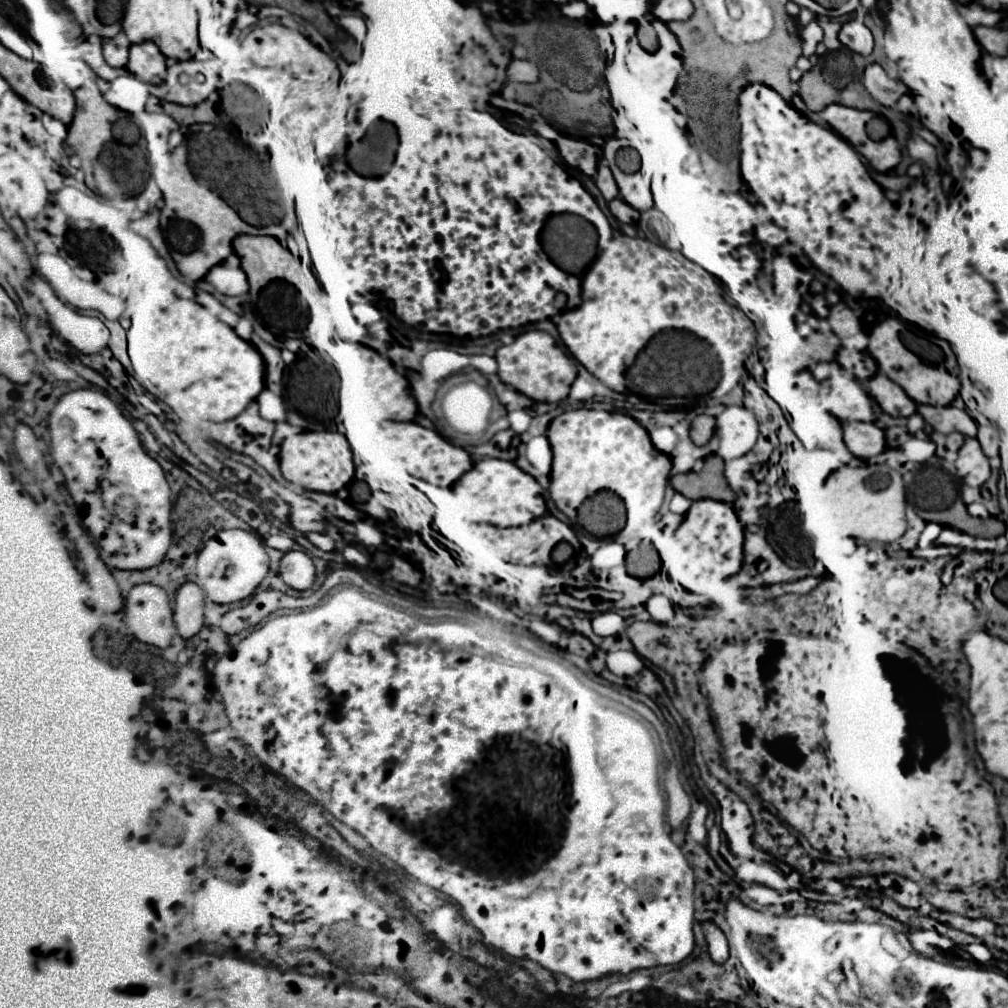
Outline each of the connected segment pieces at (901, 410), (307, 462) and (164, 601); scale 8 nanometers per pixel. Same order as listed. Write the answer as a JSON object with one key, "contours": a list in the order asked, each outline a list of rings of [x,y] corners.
{"contours":[[[[875,373],[867,383],[867,391],[891,417],[911,417],[917,411],[917,405],[885,373]]],[[[303,431],[291,437],[285,437],[279,451],[279,467],[287,481],[301,485],[309,491],[321,491],[321,493],[335,493],[341,487],[345,487],[353,473],[355,465],[351,459],[351,447],[341,433],[331,431]]],[[[151,583],[135,585],[125,599],[125,623],[139,641],[169,647],[175,635],[169,595]]]]}

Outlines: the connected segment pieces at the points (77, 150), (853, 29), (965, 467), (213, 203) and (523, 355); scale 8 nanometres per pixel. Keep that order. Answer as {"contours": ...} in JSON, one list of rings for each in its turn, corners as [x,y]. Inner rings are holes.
{"contours":[[[[95,83],[91,89],[77,89],[75,91],[75,99],[77,99],[77,111],[75,117],[67,129],[67,139],[65,139],[65,147],[69,153],[77,155],[81,161],[81,169],[87,175],[87,183],[91,183],[91,165],[97,161],[101,147],[111,141],[111,121],[109,121],[109,111],[111,105],[101,97],[101,93],[97,91]]],[[[847,21],[839,31],[839,41],[859,55],[869,55],[873,51],[873,35],[863,21]]],[[[967,439],[959,449],[959,457],[955,461],[957,477],[969,487],[977,487],[979,483],[989,479],[989,459],[985,457],[977,439]]],[[[173,155],[171,161],[155,167],[153,179],[157,181],[165,201],[161,209],[161,233],[169,245],[169,253],[179,273],[189,281],[203,279],[213,265],[225,261],[233,253],[231,241],[237,235],[259,235],[259,231],[241,221],[241,217],[219,195],[193,179],[185,163],[185,155]]],[[[527,331],[519,335],[511,345],[503,345],[497,349],[497,365],[499,379],[507,385],[513,385],[523,395],[533,401],[559,403],[569,395],[569,387],[577,377],[577,365],[573,359],[565,355],[565,351],[555,343],[555,339],[545,331]]]]}

